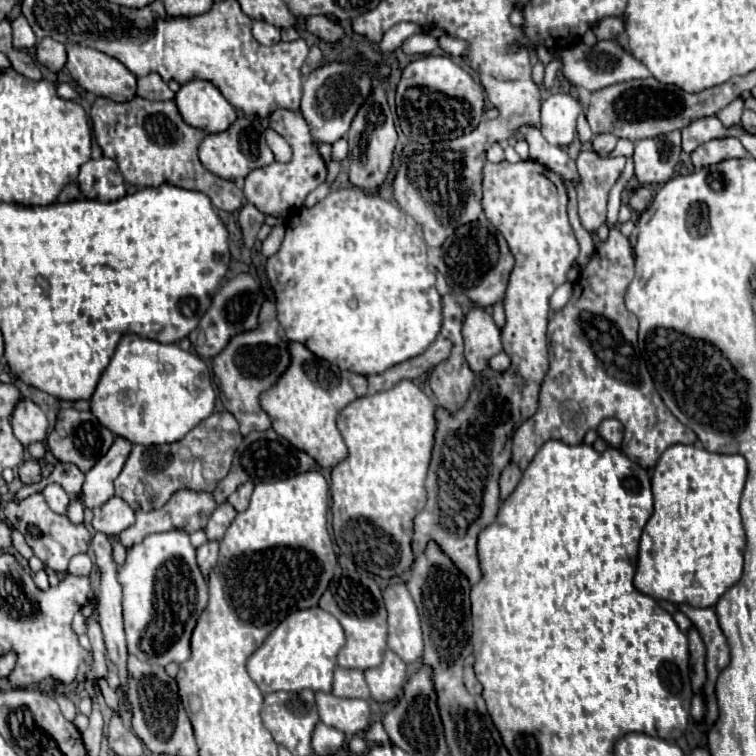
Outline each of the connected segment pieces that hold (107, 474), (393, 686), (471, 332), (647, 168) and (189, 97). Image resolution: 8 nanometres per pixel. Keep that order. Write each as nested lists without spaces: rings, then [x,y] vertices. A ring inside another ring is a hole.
[[[116,437],[110,451],[86,473],[80,491],[80,503],[86,509],[96,509],[114,495],[114,479],[120,475],[120,469],[124,467],[130,451],[132,443],[124,437]]]
[[[386,651],[382,665],[378,665],[376,669],[364,671],[364,675],[370,687],[372,699],[376,703],[390,703],[398,699],[398,695],[402,693],[402,687],[407,680],[406,663],[400,661],[396,653]]]
[[[474,307],[468,311],[464,325],[464,357],[472,373],[482,373],[488,367],[488,359],[502,351],[500,343],[500,329],[494,325],[492,315],[482,309]]]
[[[680,131],[640,139],[634,145],[634,171],[640,185],[666,183],[680,161]]]
[[[188,81],[180,87],[174,101],[184,121],[206,133],[226,131],[238,117],[236,109],[210,81]]]

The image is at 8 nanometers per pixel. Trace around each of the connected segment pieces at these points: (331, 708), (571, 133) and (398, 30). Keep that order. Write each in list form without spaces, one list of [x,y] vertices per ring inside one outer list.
[[[316,693],[316,705],[322,723],[346,733],[356,735],[370,727],[370,705],[364,699],[340,699],[332,693]]]
[[[552,93],[542,101],[542,133],[550,145],[568,145],[576,137],[576,119],[582,111],[582,101],[572,93]]]
[[[398,23],[398,25],[394,25],[394,27],[384,35],[384,39],[380,41],[380,49],[386,51],[386,53],[392,53],[392,51],[396,51],[398,47],[402,47],[402,43],[404,43],[408,37],[412,37],[412,35],[416,35],[416,33],[422,33],[422,31],[426,31],[426,29],[420,27],[420,25],[414,25],[414,23]]]

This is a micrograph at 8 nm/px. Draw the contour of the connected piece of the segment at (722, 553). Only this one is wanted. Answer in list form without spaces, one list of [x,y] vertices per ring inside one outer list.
[[[672,445],[668,447],[662,457],[658,459],[656,467],[654,467],[654,475],[652,475],[652,493],[654,493],[654,513],[648,519],[644,531],[642,531],[642,539],[640,539],[640,551],[638,551],[638,567],[636,567],[636,575],[634,575],[634,585],[636,589],[640,589],[642,593],[654,597],[654,599],[666,599],[672,601],[676,605],[680,603],[690,603],[692,607],[714,607],[718,603],[718,599],[734,585],[740,581],[742,577],[742,565],[744,565],[744,549],[746,549],[746,535],[744,535],[744,527],[740,521],[740,497],[742,497],[742,489],[746,483],[746,473],[748,473],[748,465],[746,459],[742,455],[718,455],[718,453],[710,453],[702,447],[696,445]]]

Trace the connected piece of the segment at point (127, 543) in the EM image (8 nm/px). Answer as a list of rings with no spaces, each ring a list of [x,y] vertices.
[[[176,491],[170,501],[160,507],[160,509],[154,509],[154,511],[136,511],[136,520],[132,527],[124,529],[120,535],[118,535],[118,541],[128,549],[136,543],[140,543],[146,535],[152,535],[152,533],[162,533],[162,531],[172,531],[172,529],[180,529],[180,531],[186,531],[188,535],[192,535],[194,531],[202,531],[212,515],[212,511],[218,507],[218,503],[214,501],[214,495],[212,493],[196,493],[196,491]]]

